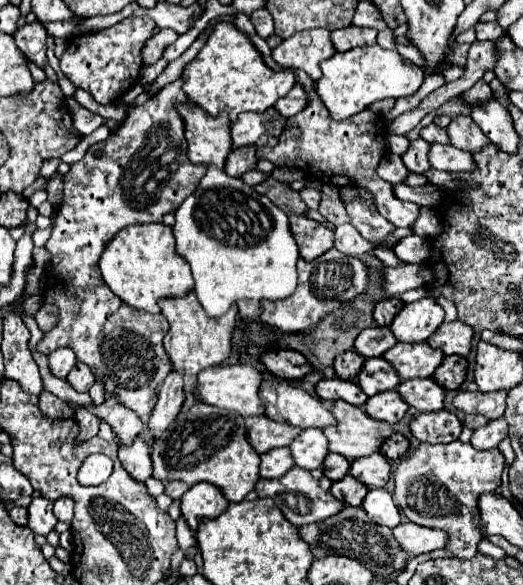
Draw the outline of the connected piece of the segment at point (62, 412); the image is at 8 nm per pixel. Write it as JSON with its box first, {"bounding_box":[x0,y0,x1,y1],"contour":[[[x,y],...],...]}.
{"bounding_box":[40,390,74,420],"contour":[[[44,390],[42,394],[40,394],[40,410],[46,414],[46,416],[50,416],[52,420],[56,420],[56,418],[71,418],[74,417],[73,408],[60,400],[60,398],[56,398],[52,392],[48,392],[48,390]]]}

